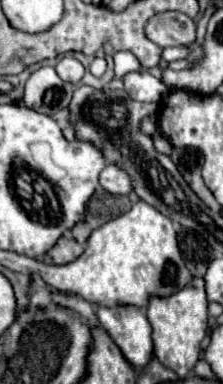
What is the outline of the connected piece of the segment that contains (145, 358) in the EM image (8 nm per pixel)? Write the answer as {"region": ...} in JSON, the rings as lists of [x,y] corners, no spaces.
{"region":[[[118,304],[112,308],[98,306],[96,316],[100,326],[110,334],[132,366],[146,366],[150,362],[152,336],[142,308],[130,304]]]}

